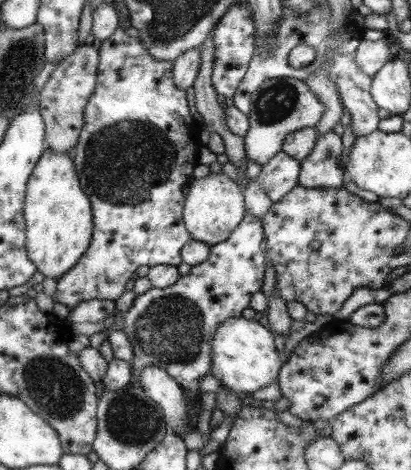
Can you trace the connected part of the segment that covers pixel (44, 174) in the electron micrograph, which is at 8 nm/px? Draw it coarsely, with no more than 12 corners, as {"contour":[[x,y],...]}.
{"contour":[[45,148],[26,183],[27,258],[45,278],[85,253],[91,202],[71,152]]}

